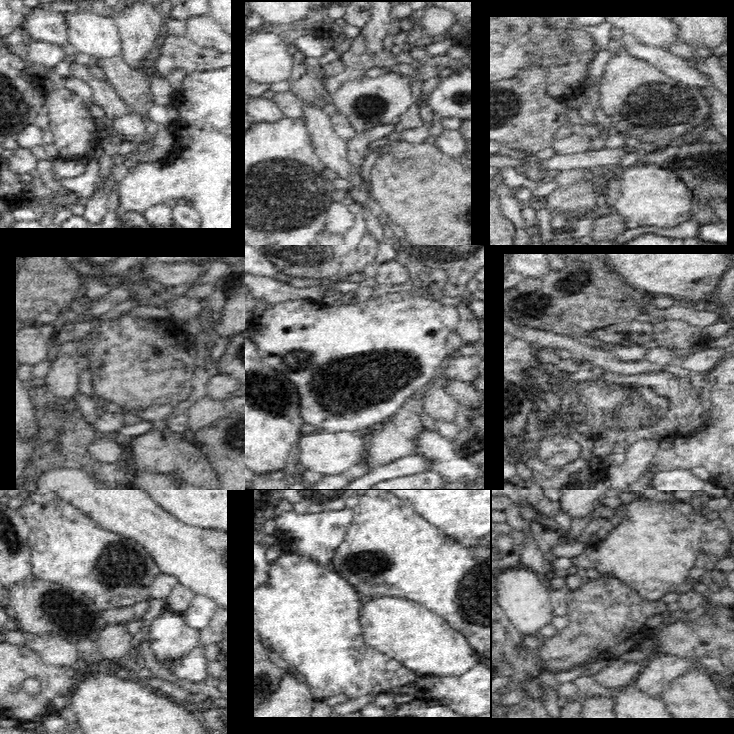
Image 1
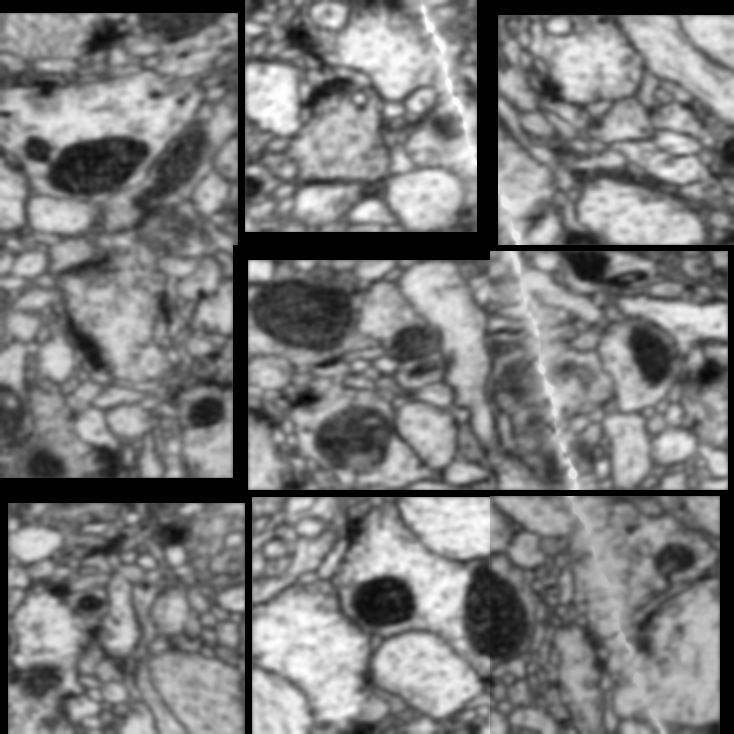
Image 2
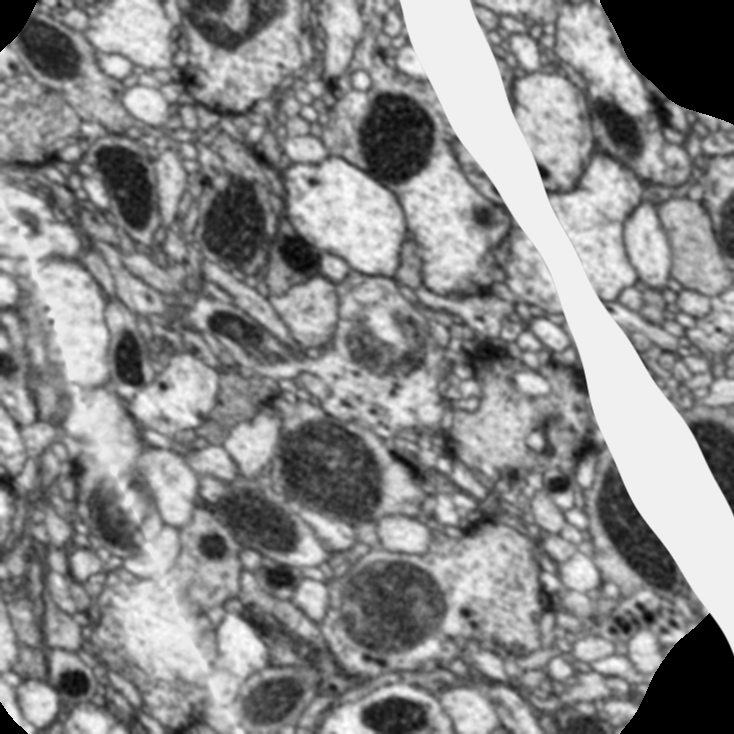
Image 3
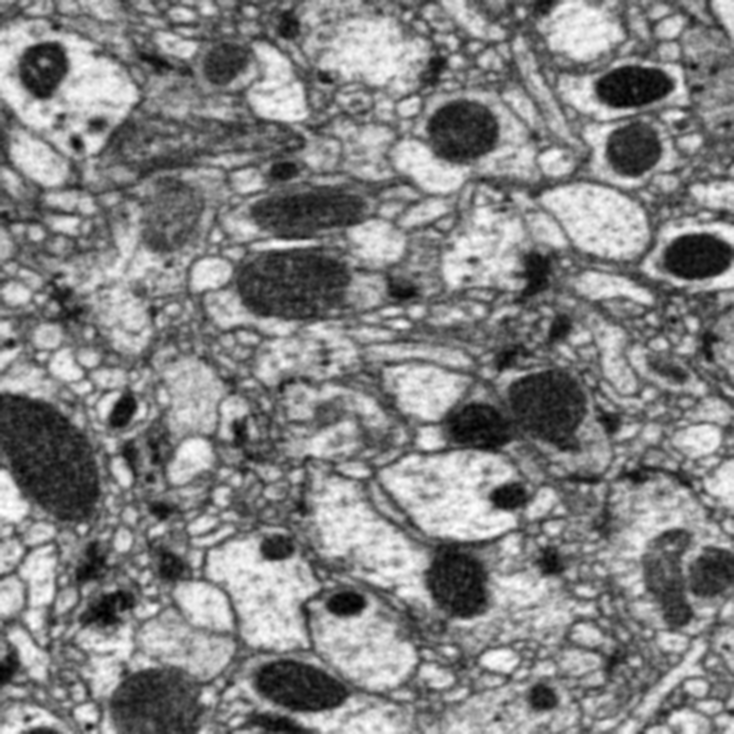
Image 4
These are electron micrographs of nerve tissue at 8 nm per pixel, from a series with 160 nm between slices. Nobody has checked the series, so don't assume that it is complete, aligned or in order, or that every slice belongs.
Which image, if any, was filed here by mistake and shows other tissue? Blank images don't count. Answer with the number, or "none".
none

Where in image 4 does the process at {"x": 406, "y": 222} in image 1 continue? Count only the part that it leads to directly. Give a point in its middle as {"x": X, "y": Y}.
{"x": 168, "y": 638}

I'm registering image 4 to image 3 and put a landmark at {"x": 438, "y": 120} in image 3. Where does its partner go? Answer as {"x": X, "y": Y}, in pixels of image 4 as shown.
{"x": 438, "y": 633}

